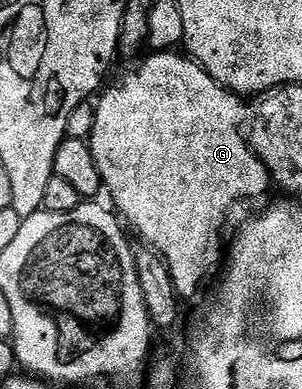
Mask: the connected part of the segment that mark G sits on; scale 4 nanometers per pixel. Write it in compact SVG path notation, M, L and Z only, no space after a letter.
M171 50L159 51L150 54L148 57L150 59L142 58L140 62L136 64L138 67L135 68L134 71L127 72L122 79L115 80L113 84L110 82L108 86L100 92L99 98L95 103L97 112L95 113L94 128L91 129L87 142L91 153L95 157L95 165L99 169L99 177L101 178L104 190L107 192L107 195L109 191L110 197L113 198L114 204L112 203L112 206L115 208L116 214L124 220L128 230L132 232L134 236L137 234L138 237L149 246L146 248L152 249L156 254L165 258L165 264L169 266L171 271L171 281L175 281L175 289L177 290L178 296L180 296L182 300L193 299L197 295L197 290L199 290L213 274L216 276L219 268L222 266L223 243L221 247L221 230L225 227L225 218L228 217L229 210L231 210L240 199L257 199L260 195L267 194L269 187L271 188L271 180L269 178L269 170L261 164L261 160L258 159L256 153L253 151L246 132L245 135L241 132L241 126L243 126L244 123L246 126L247 123L247 107L246 104L245 107L241 104L244 103L242 96L234 95L232 91L229 91L223 85L219 85L188 54Z

